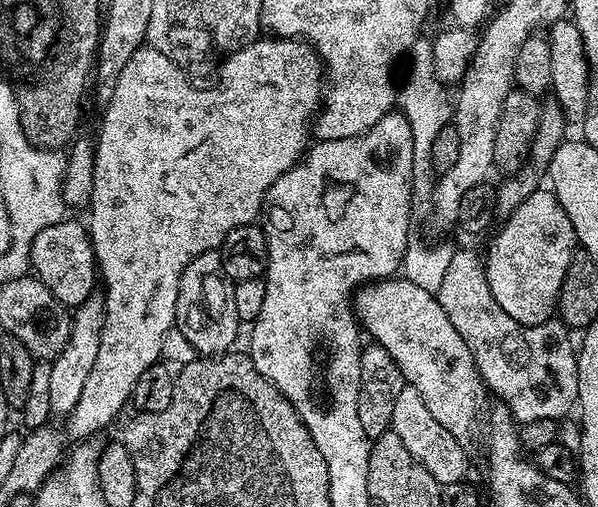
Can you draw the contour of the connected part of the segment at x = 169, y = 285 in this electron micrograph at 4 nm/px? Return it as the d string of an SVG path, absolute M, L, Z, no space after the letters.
M257 37L252 40L246 47L239 47L238 50L231 52L227 56L228 59L220 67L220 80L217 81L213 87L195 87L190 80L184 76L185 68L181 64L176 63L170 57L166 57L162 53L158 53L158 49L150 46L139 47L134 53L134 57L130 57L130 61L126 61L126 66L122 69L122 73L118 73L118 81L114 85L114 97L110 97L110 101L103 108L104 120L100 123L100 140L96 139L95 155L93 157L93 191L90 202L90 210L92 209L92 223L90 222L90 234L92 237L92 248L96 254L96 265L98 268L98 275L101 280L108 282L108 288L102 291L102 298L104 300L104 328L102 329L102 341L98 341L98 358L94 361L93 367L90 368L90 377L86 377L86 385L82 385L82 393L78 397L78 405L74 405L74 409L66 417L68 423L68 435L72 441L84 441L89 437L94 437L102 427L108 426L112 419L116 419L120 415L120 410L125 406L129 406L132 390L138 381L138 377L142 377L142 373L146 373L146 369L150 369L150 365L161 362L162 341L165 340L169 330L174 327L176 322L176 302L178 301L178 289L182 281L182 273L186 265L190 265L190 261L194 257L201 255L203 251L215 251L224 245L224 239L230 233L230 229L234 229L238 225L246 225L247 223L256 223L258 217L256 214L261 214L262 208L265 206L264 194L270 189L270 185L274 185L274 181L278 181L278 177L282 177L282 173L286 173L291 167L302 158L306 148L310 143L310 128L314 122L314 116L319 112L322 106L322 100L326 94L326 68L320 54L317 53L316 48L311 43L304 42L303 39L282 39L279 37Z

